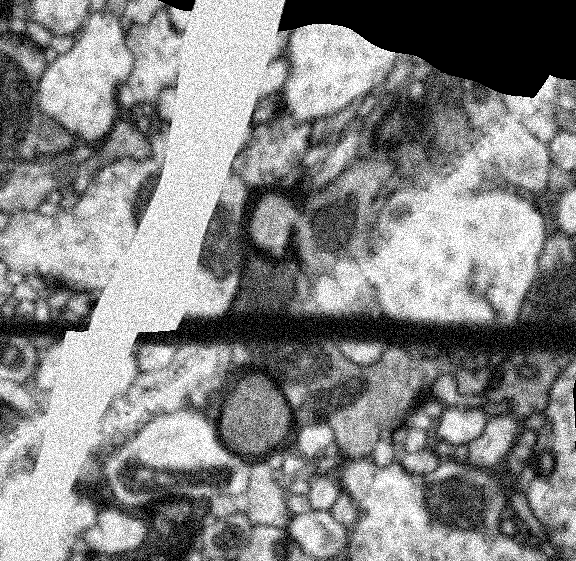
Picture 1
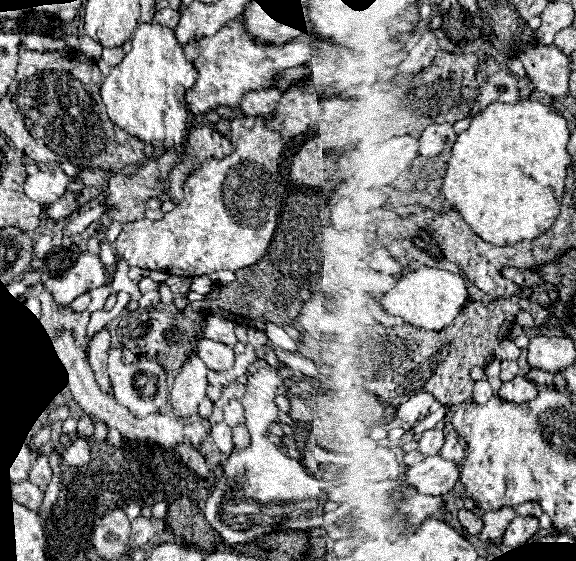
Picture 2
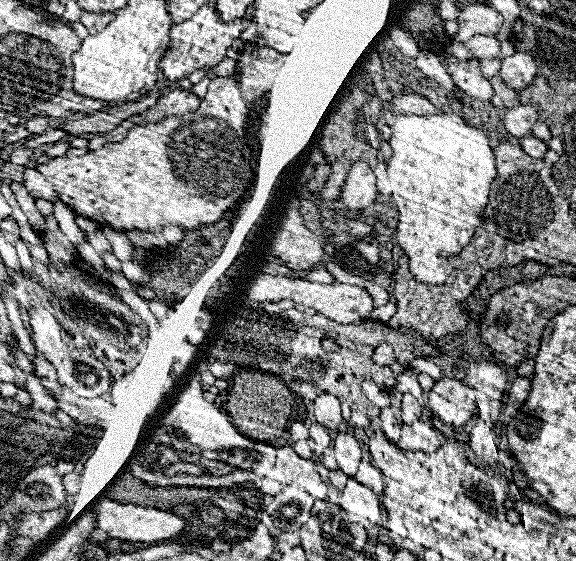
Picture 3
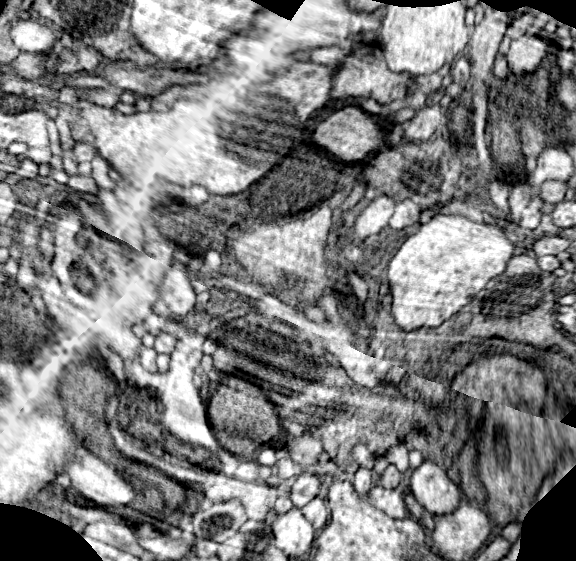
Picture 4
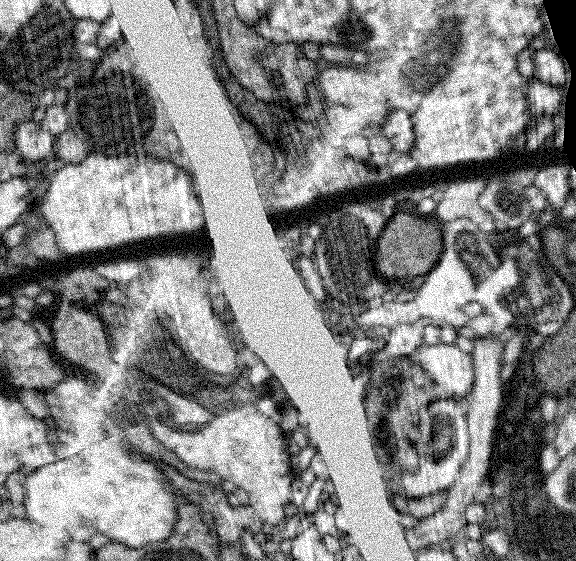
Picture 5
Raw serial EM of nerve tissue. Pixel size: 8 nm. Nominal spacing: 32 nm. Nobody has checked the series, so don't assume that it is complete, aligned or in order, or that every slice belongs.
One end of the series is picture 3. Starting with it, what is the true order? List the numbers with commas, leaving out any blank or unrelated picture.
3, 4, 5, 2, 1

